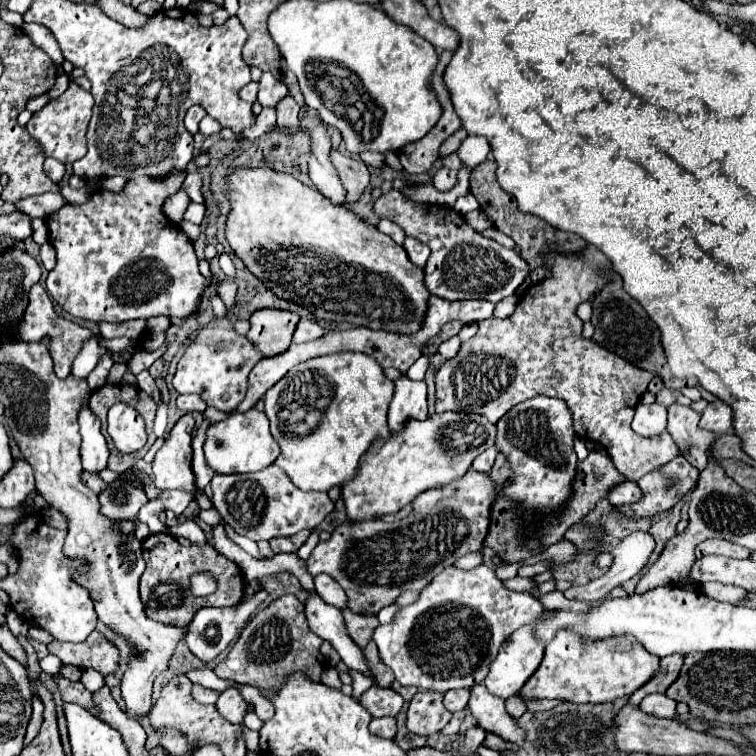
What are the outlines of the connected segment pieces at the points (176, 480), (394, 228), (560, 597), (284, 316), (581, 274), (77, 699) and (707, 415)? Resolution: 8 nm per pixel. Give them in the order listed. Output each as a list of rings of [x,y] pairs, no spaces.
[[[191,414],[183,416],[153,460],[155,486],[159,490],[195,490],[191,470],[191,430],[195,420]]]
[[[383,218],[383,220],[379,220],[377,228],[379,228],[383,234],[391,236],[391,238],[393,238],[397,244],[403,244],[403,238],[405,238],[405,234],[403,234],[403,230],[401,230],[401,228],[399,228],[395,222],[391,222],[391,220]]]
[[[536,587],[531,591],[531,594],[540,600],[547,609],[568,609],[575,612],[583,612],[591,607],[591,605],[584,602],[568,600],[562,592],[557,590],[548,594],[541,594],[538,587]]]
[[[277,308],[255,310],[249,318],[251,330],[247,332],[247,338],[263,354],[263,358],[277,356],[289,348],[299,320],[301,320],[299,314],[287,310]]]
[[[587,246],[577,256],[559,256],[547,254],[551,270],[549,276],[537,284],[533,284],[517,302],[515,312],[505,320],[483,320],[479,322],[479,332],[461,344],[461,350],[455,358],[447,360],[435,376],[435,410],[437,412],[465,412],[465,414],[483,414],[489,422],[497,422],[511,406],[529,400],[533,396],[553,396],[567,402],[573,412],[573,428],[581,438],[587,438],[607,450],[615,468],[627,478],[637,482],[645,474],[659,470],[671,458],[679,454],[677,444],[673,442],[669,432],[663,432],[653,438],[643,438],[631,430],[631,420],[635,406],[645,394],[647,384],[655,378],[655,372],[641,370],[639,366],[619,358],[607,348],[595,344],[593,340],[585,340],[581,336],[581,320],[575,310],[581,302],[591,300],[607,280],[599,274],[603,266],[611,268],[609,260],[595,248]]]
[[[55,676],[55,680],[59,684],[59,690],[61,690],[61,696],[65,702],[73,702],[73,704],[83,706],[89,712],[97,712],[97,704],[93,702],[93,694],[81,682],[71,682],[61,676]]]
[[[713,400],[707,404],[707,408],[701,412],[701,420],[699,420],[699,426],[705,428],[705,430],[711,430],[715,432],[717,436],[725,434],[733,424],[733,412],[731,408],[721,402],[721,400]]]

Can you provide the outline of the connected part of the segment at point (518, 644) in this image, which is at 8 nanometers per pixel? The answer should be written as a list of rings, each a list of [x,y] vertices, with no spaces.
[[[523,626],[519,628],[515,634],[511,634],[499,648],[499,654],[495,658],[495,662],[491,664],[491,670],[487,674],[487,678],[483,680],[483,684],[487,686],[487,690],[499,698],[509,698],[513,694],[517,694],[523,684],[531,678],[531,674],[539,668],[539,662],[543,660],[543,652],[545,646],[543,642],[539,642],[535,638],[535,628],[533,626]]]

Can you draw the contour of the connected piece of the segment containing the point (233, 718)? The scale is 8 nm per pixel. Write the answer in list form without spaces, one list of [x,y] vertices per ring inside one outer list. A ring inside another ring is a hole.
[[[227,688],[221,692],[219,700],[217,700],[217,708],[223,714],[223,718],[227,718],[233,724],[243,724],[243,718],[247,714],[247,700],[241,696],[241,692],[237,688]]]

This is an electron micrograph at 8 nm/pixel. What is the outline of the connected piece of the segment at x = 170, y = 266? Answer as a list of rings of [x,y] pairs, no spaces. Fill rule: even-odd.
[[[187,170],[177,174],[171,172],[165,178],[137,176],[127,180],[121,192],[97,190],[87,202],[65,204],[47,216],[49,236],[55,234],[55,228],[67,228],[63,238],[79,238],[79,242],[71,242],[71,246],[53,246],[57,250],[57,266],[53,274],[47,276],[47,292],[65,312],[91,322],[125,322],[151,316],[169,316],[177,320],[193,314],[203,290],[203,276],[195,262],[193,244],[187,234],[161,212],[163,202],[181,190],[185,174]],[[71,220],[87,220],[87,230],[75,230]]]

